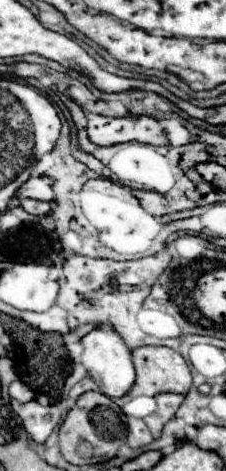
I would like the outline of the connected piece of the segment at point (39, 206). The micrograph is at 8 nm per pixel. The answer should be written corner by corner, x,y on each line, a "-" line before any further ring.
21,199
21,207
31,215
45,215
51,209
47,201
35,201
35,199

